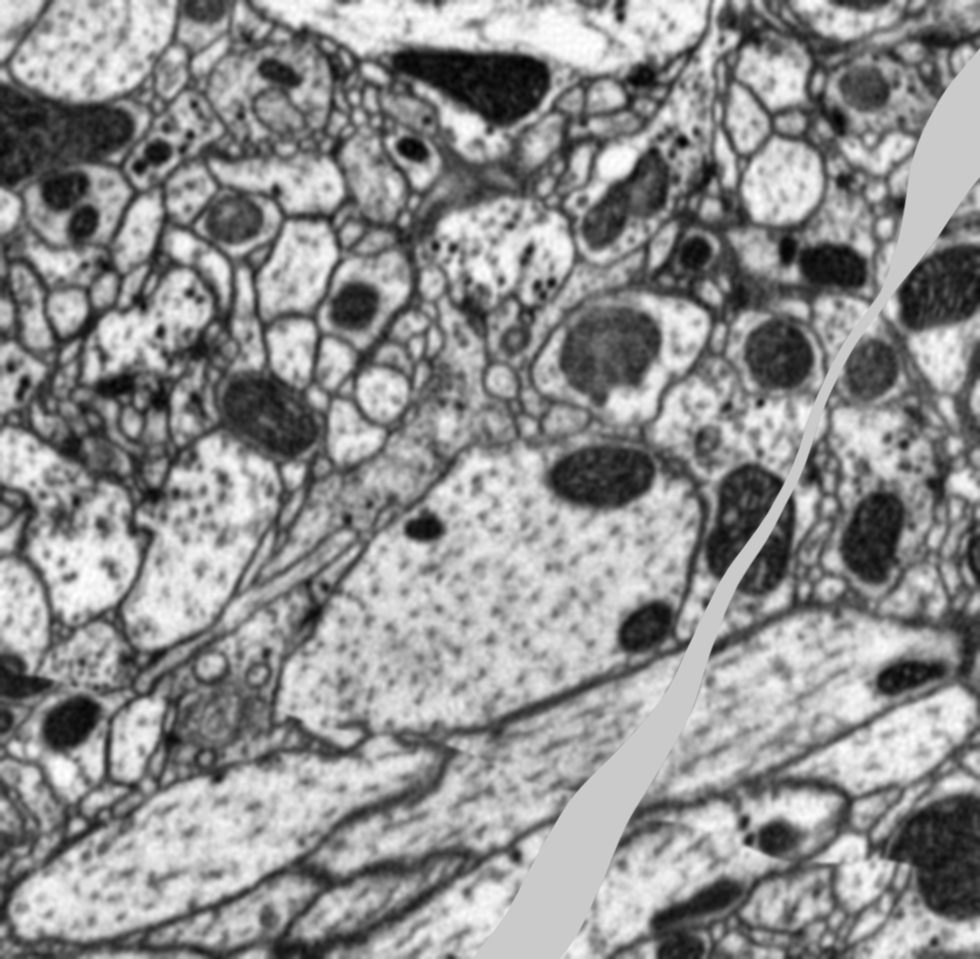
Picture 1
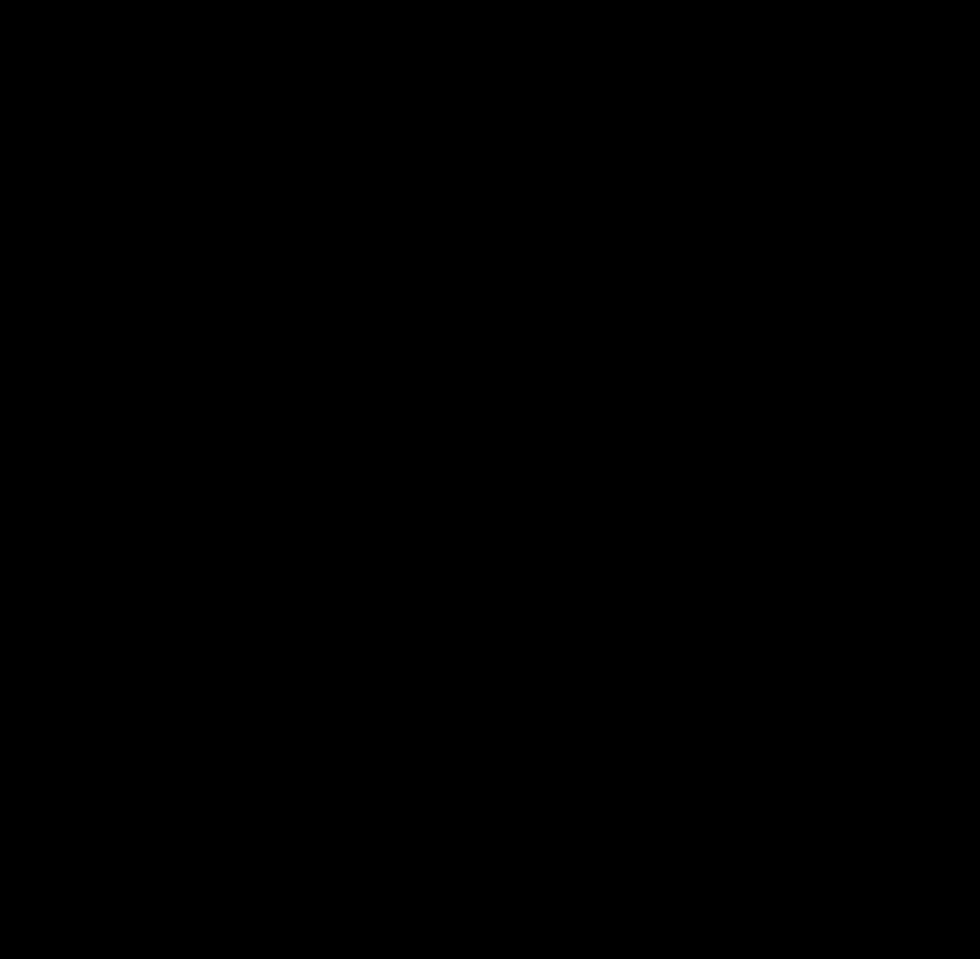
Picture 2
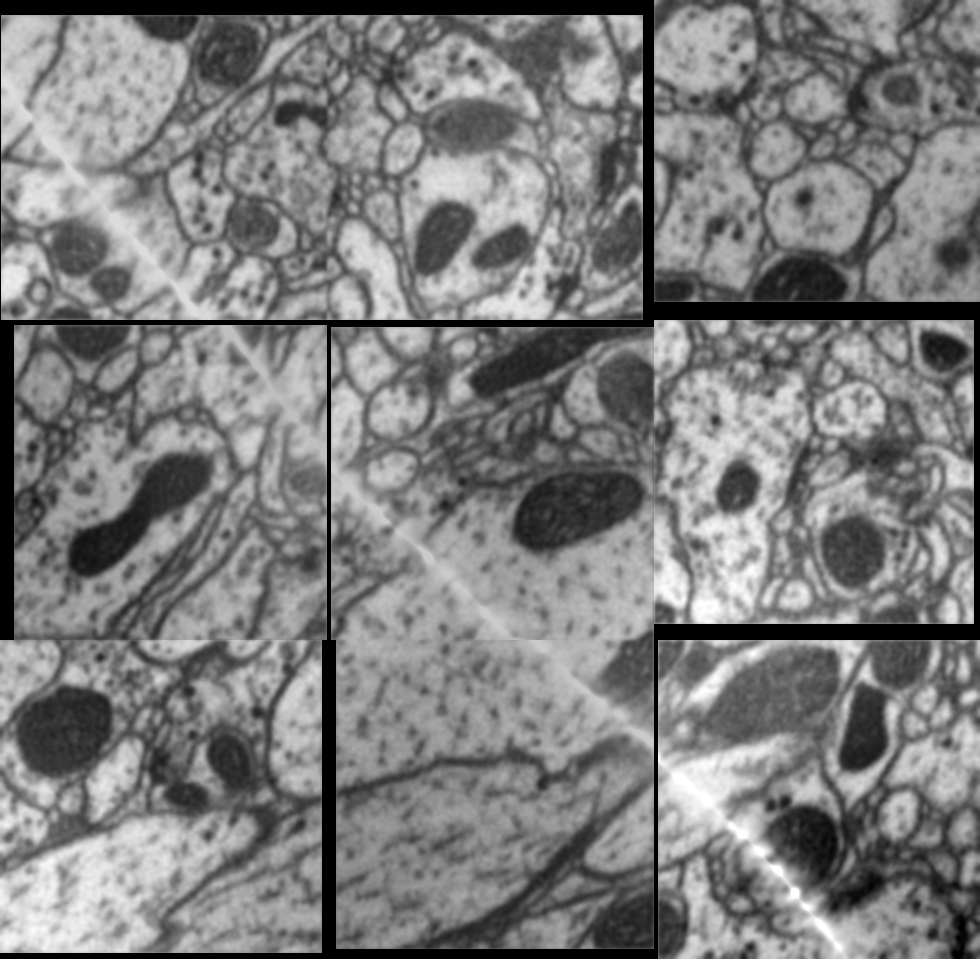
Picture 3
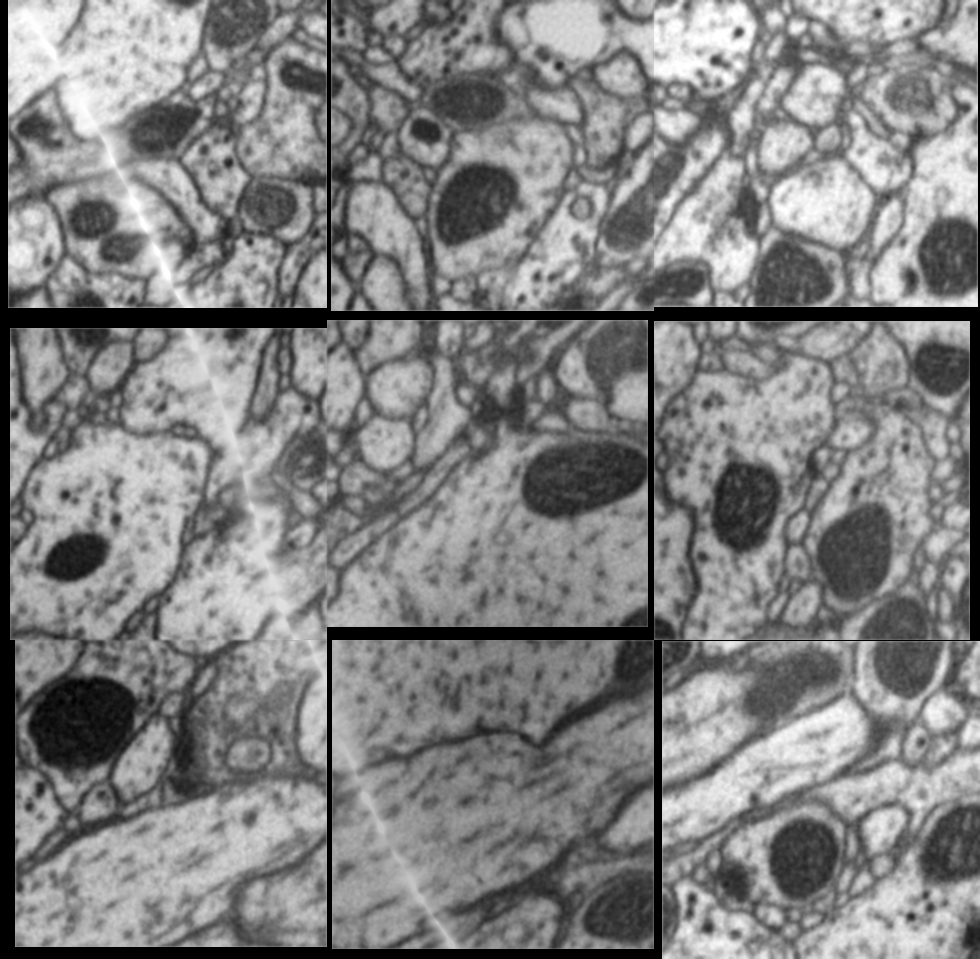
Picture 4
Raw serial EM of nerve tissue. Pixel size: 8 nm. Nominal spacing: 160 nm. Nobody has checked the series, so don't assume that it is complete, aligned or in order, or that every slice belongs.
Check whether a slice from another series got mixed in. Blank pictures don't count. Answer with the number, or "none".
none

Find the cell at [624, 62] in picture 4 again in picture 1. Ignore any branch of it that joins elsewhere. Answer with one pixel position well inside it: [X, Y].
[604, 95]

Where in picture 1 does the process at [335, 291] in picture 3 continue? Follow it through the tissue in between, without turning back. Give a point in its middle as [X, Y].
[368, 293]

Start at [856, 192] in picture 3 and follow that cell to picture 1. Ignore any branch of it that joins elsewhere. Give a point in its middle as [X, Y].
[782, 187]

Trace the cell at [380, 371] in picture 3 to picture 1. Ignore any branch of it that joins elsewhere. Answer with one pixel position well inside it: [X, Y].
[409, 323]

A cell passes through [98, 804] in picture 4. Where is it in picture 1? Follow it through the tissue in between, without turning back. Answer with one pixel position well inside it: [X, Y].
[103, 798]

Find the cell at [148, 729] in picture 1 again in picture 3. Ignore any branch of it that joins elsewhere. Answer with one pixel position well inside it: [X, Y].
[108, 784]

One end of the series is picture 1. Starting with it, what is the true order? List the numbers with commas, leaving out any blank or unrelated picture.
1, 4, 3

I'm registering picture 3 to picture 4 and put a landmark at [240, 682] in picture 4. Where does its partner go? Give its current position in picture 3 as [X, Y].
[224, 688]

